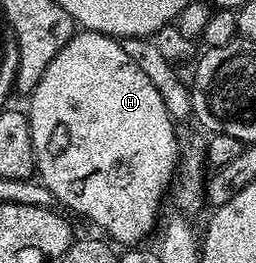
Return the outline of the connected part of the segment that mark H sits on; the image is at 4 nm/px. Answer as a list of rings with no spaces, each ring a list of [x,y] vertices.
[[[74,32],[63,51],[59,51],[59,55],[51,59],[47,71],[43,71],[28,101],[36,172],[41,184],[52,191],[58,202],[62,201],[67,208],[98,225],[110,242],[121,244],[121,247],[133,247],[144,242],[141,240],[153,228],[158,228],[157,216],[161,217],[163,213],[161,200],[169,184],[171,187],[175,181],[176,128],[155,84],[123,51],[120,40],[108,37],[106,33]]]

